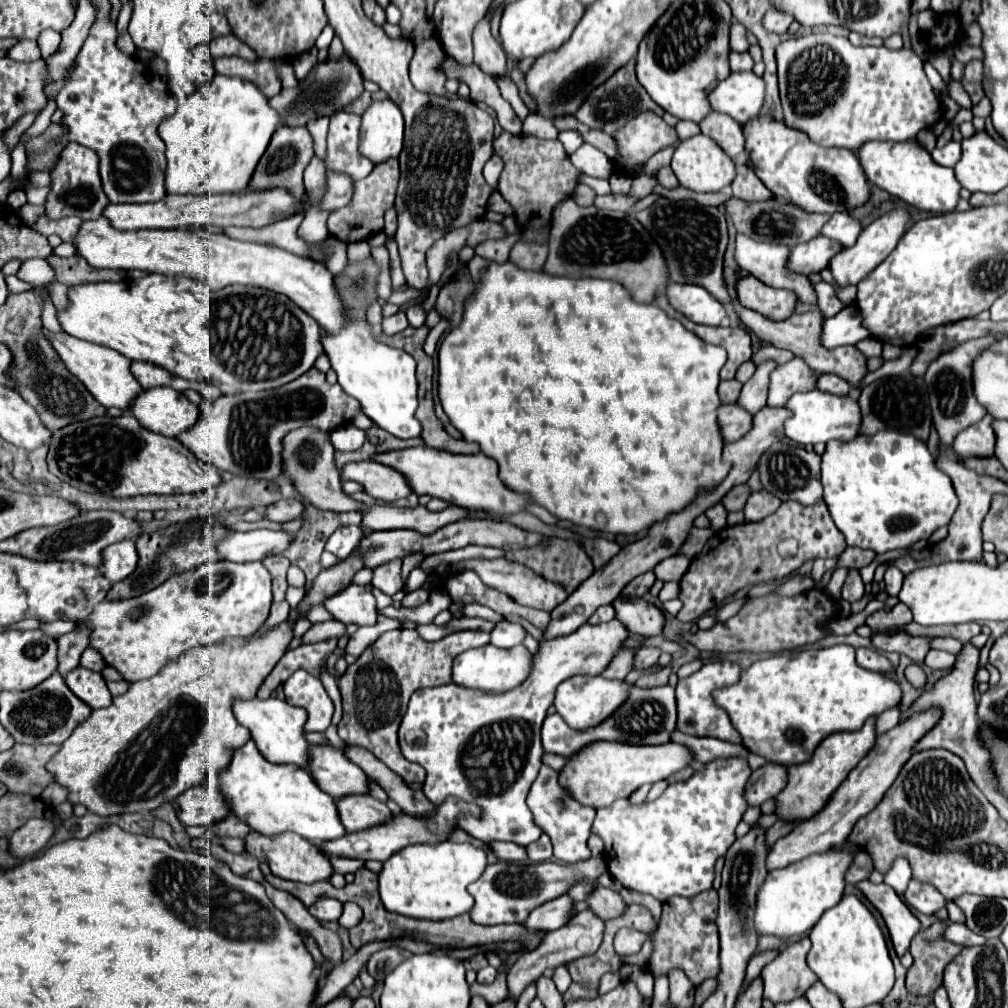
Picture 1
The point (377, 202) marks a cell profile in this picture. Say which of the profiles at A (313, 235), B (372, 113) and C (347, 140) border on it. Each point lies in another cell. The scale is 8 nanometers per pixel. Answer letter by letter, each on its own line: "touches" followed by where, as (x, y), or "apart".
A: touches (326, 224)
B: touches (386, 159)
C: touches (366, 175)

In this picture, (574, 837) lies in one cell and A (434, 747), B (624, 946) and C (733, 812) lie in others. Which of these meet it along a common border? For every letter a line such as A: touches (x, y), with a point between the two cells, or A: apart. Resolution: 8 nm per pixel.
A: touches (529, 806)
B: apart
C: touches (592, 821)

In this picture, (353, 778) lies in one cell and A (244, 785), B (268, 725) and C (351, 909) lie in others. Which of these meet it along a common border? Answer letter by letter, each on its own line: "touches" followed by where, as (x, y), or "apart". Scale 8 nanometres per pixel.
A: touches (319, 785)
B: touches (310, 756)
C: apart

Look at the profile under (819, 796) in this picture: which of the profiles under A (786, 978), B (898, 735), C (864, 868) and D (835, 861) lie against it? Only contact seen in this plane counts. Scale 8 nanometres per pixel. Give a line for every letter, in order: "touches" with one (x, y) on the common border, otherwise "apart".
A: apart
B: touches (842, 781)
C: apart
D: apart

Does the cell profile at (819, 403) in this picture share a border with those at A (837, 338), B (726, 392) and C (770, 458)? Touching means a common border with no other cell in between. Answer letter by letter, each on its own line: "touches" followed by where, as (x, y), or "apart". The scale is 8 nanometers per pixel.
A: apart
B: apart
C: touches (795, 444)

